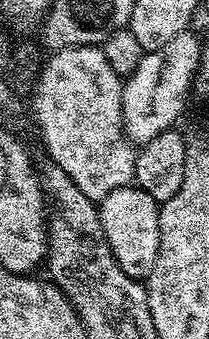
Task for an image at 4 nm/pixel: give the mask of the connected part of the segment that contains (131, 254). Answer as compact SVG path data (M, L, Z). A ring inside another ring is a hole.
M136 184L115 188L115 192L109 192L99 203L103 236L115 256L115 260L119 260L119 268L123 268L123 272L127 272L127 276L145 280L155 268L161 239L160 211L161 207L155 199L147 192L143 192Z

